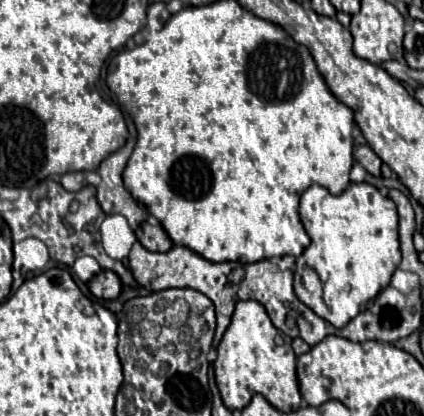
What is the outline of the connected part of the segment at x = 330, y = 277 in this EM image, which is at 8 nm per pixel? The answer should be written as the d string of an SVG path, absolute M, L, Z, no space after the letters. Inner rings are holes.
M351 183L341 195L331 195L321 185L311 185L301 195L301 223L311 237L311 245L297 257L295 263L295 293L319 317L335 327L345 327L353 317L367 309L369 301L389 285L393 271L401 261L397 207L389 197L383 197L377 187L369 183Z

